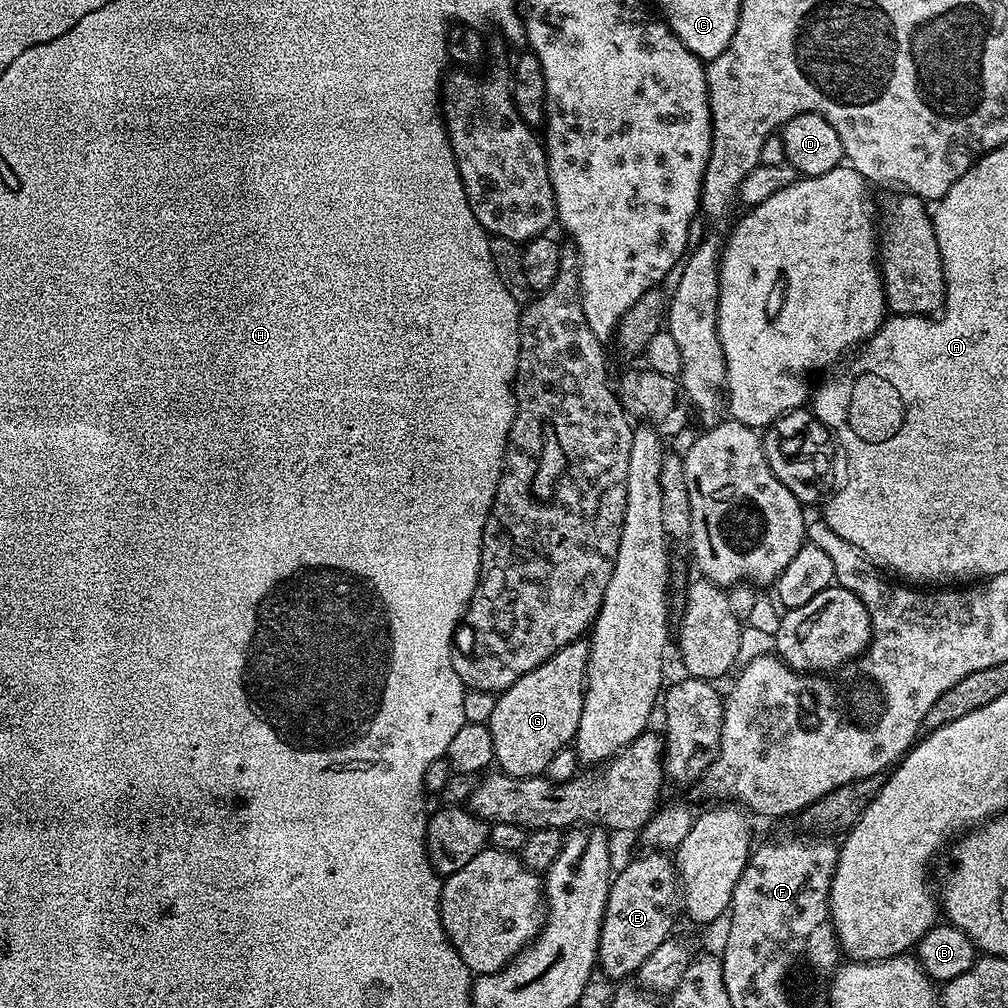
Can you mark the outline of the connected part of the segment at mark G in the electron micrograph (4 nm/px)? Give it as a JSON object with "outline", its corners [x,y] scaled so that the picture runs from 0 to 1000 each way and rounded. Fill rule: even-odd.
{"outline":[[[578,634],[558,641],[538,661],[518,669],[491,691],[492,699],[483,719],[488,729],[491,761],[503,770],[535,770],[543,767],[546,752],[570,735],[573,712],[577,712],[579,666],[583,641]]]}

